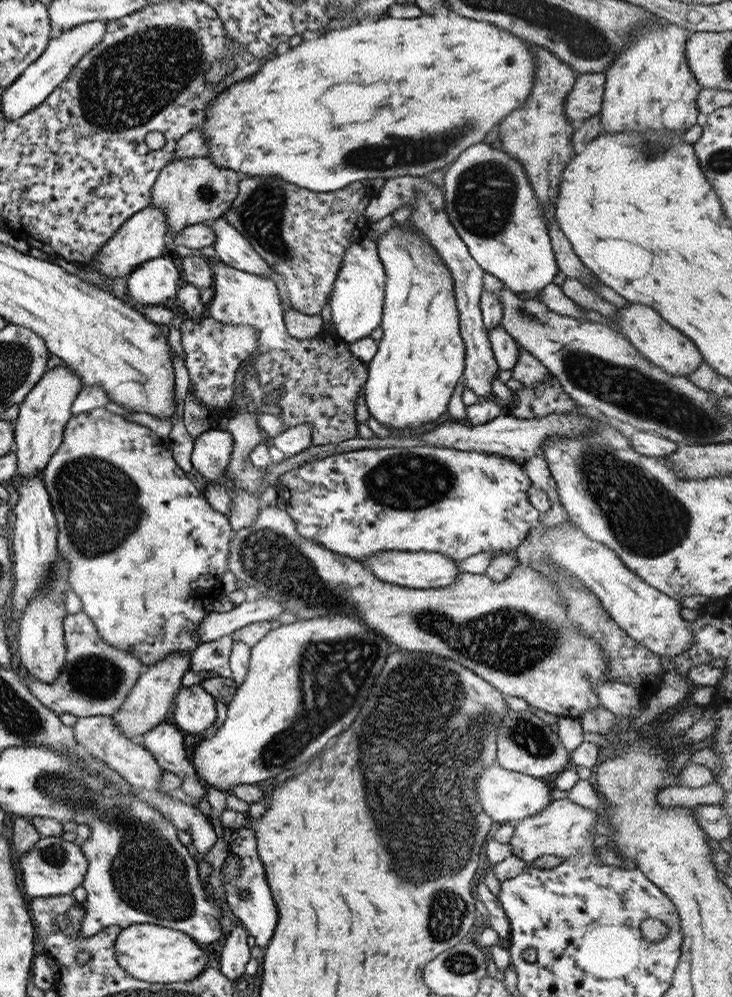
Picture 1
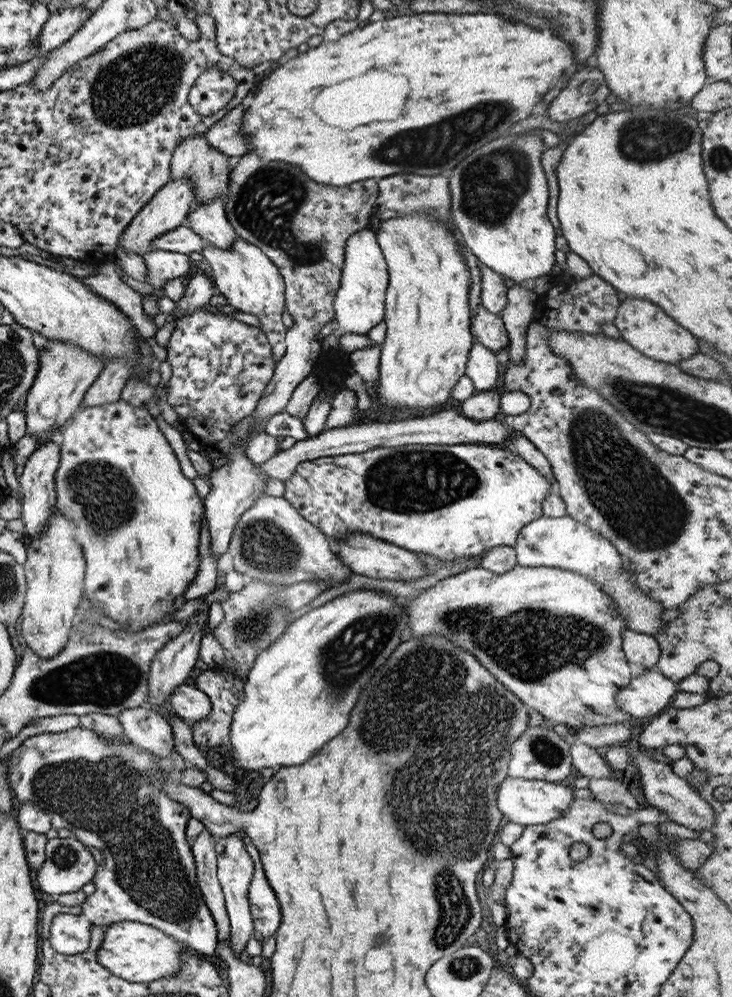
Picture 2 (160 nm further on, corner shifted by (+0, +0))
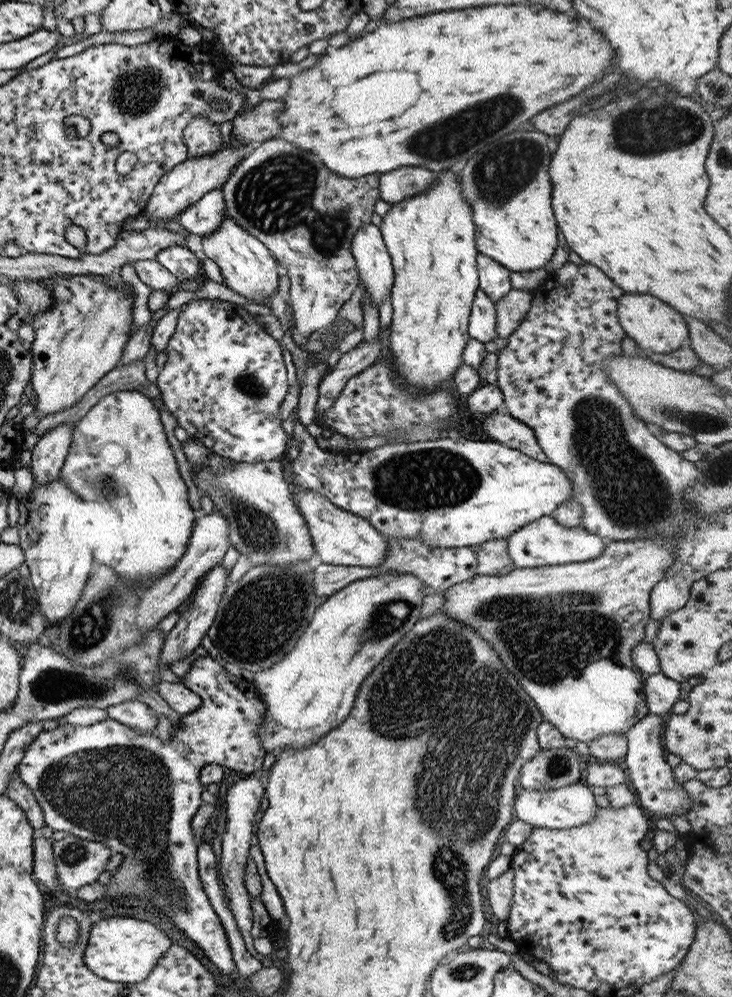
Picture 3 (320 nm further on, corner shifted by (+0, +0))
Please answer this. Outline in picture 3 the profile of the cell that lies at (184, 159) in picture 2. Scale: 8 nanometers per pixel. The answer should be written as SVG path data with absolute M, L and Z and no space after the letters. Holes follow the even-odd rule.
M194 116L182 132L183 146L187 148L187 160L215 154L222 147L217 124L207 122L203 116Z

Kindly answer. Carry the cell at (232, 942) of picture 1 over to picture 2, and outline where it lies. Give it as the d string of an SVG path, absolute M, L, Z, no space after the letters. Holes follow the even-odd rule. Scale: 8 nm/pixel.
M235 833L216 839L214 851L216 852L216 877L224 896L225 910L230 924L229 947L232 948L233 955L238 958L244 950L245 943L254 932L254 920L251 920L250 902L248 901L248 886L254 866L241 838L237 838Z

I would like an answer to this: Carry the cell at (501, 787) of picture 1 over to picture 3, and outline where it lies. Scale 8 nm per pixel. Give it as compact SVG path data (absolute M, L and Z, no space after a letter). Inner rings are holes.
M580 783L569 784L561 788L549 788L547 790L533 790L522 788L514 796L513 813L517 820L525 821L535 828L573 828L580 824L587 824L594 819L598 806L595 805L589 787Z

